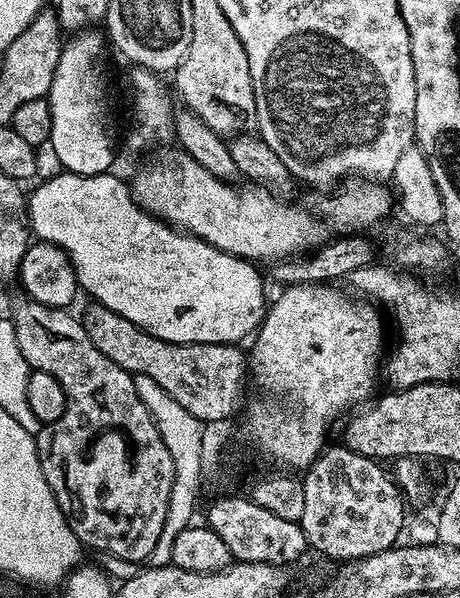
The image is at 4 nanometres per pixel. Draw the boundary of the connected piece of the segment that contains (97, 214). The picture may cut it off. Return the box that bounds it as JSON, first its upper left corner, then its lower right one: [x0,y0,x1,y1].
[27,171,267,345]

